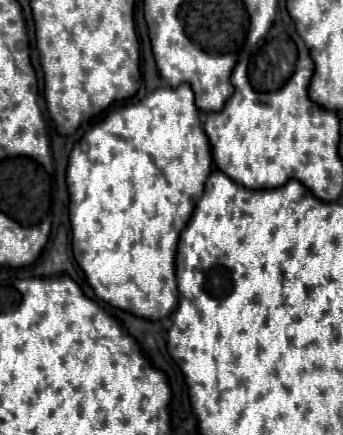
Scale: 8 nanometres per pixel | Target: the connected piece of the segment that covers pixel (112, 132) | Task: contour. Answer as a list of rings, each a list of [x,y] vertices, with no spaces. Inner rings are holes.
[[[181,83],[175,89],[155,89],[139,103],[109,111],[105,119],[75,145],[67,165],[73,257],[85,271],[99,299],[145,319],[161,319],[173,313],[179,301],[175,279],[179,233],[187,225],[195,203],[201,199],[211,169],[211,145],[201,127],[199,109],[189,83]]]

